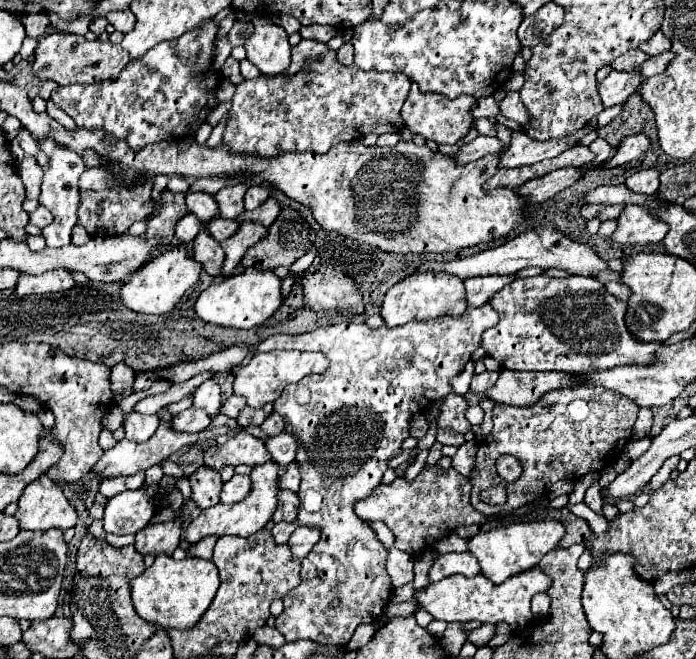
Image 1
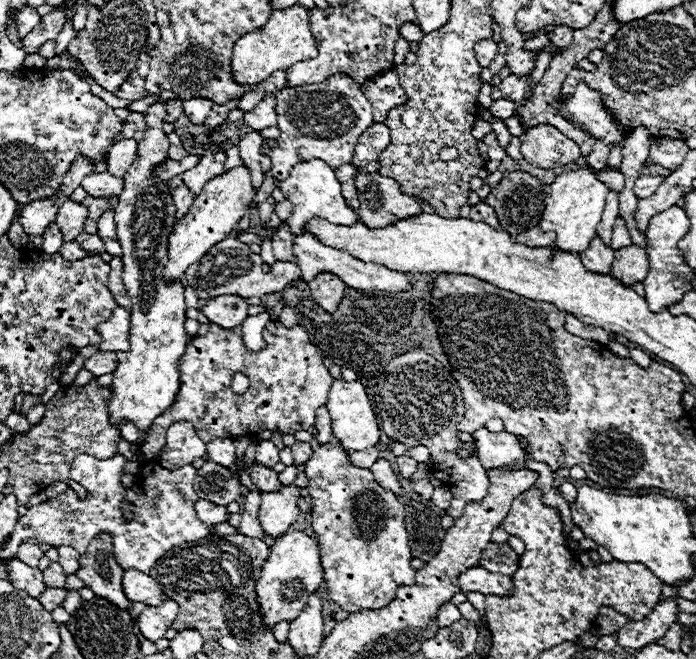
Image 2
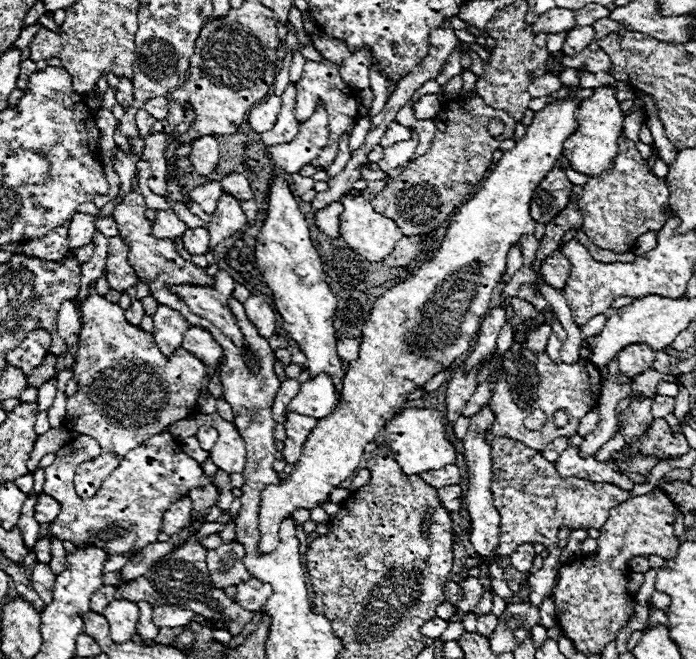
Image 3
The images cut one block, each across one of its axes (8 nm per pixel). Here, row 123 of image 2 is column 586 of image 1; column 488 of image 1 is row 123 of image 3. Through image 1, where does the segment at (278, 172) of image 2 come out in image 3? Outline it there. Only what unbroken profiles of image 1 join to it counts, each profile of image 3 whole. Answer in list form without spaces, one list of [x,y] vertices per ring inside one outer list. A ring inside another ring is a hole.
[[[306,60],[304,62],[304,72],[300,76],[300,80],[296,82],[296,106],[294,106],[294,116],[300,122],[306,122],[312,112],[316,110],[316,106],[322,104],[328,112],[328,128],[330,128],[330,138],[328,138],[328,148],[324,148],[324,152],[318,152],[316,160],[312,160],[312,166],[316,168],[328,168],[334,158],[338,156],[338,144],[344,132],[352,132],[352,128],[356,126],[360,114],[358,114],[358,100],[356,100],[356,92],[340,78],[338,74],[338,66],[330,60],[322,60],[322,62],[314,62],[314,60]]]

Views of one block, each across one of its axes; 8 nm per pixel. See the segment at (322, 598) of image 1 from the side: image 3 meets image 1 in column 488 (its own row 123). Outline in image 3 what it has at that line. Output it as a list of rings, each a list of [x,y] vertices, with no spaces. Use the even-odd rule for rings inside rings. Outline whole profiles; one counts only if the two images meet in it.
[[[316,108],[312,118],[300,126],[296,138],[286,144],[268,146],[266,158],[274,168],[294,174],[304,164],[310,164],[316,158],[318,150],[328,144],[328,132],[328,114],[324,108]]]

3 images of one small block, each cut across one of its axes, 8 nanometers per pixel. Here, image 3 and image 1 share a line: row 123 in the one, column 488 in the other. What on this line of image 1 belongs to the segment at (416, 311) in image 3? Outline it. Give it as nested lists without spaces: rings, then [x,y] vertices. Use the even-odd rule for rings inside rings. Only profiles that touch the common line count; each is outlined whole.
[[[558,520],[512,522],[508,526],[502,526],[490,532],[478,532],[470,540],[470,552],[478,558],[482,574],[488,576],[494,584],[502,584],[504,580],[534,568],[542,560],[542,556],[546,556],[548,552],[560,546],[560,540],[564,536],[566,536],[566,528]]]

